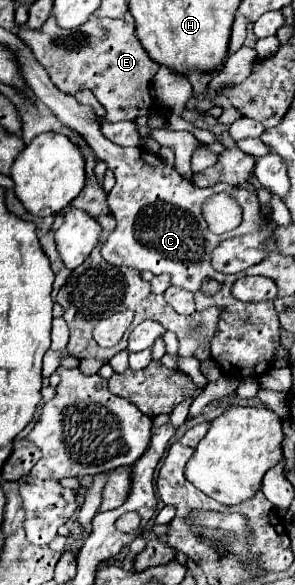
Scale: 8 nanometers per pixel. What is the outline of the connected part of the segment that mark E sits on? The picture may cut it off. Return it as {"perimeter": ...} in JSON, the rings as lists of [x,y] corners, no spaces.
{"perimeter":[[[49,16],[39,32],[27,32],[27,28],[19,28],[19,36],[31,48],[35,60],[47,70],[51,82],[61,92],[73,94],[79,90],[91,90],[95,94],[95,98],[107,110],[105,120],[99,122],[111,124],[157,114],[157,104],[151,98],[149,84],[157,74],[159,64],[151,60],[147,50],[141,46],[133,22],[91,16],[81,28],[63,30],[57,28],[57,22],[53,16]]]}

